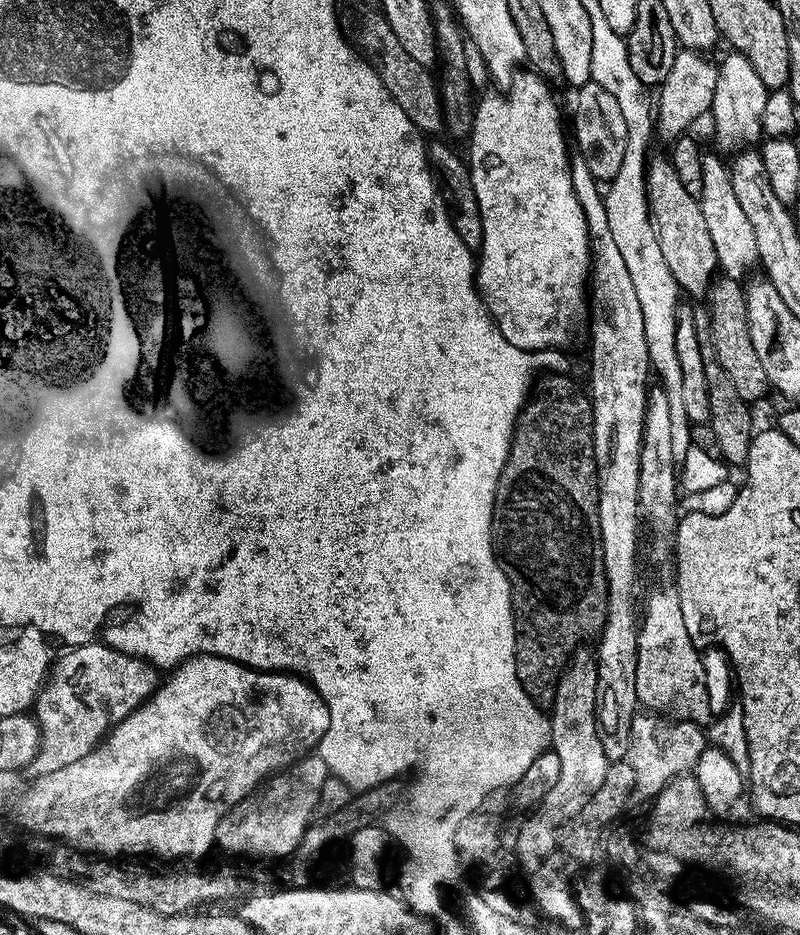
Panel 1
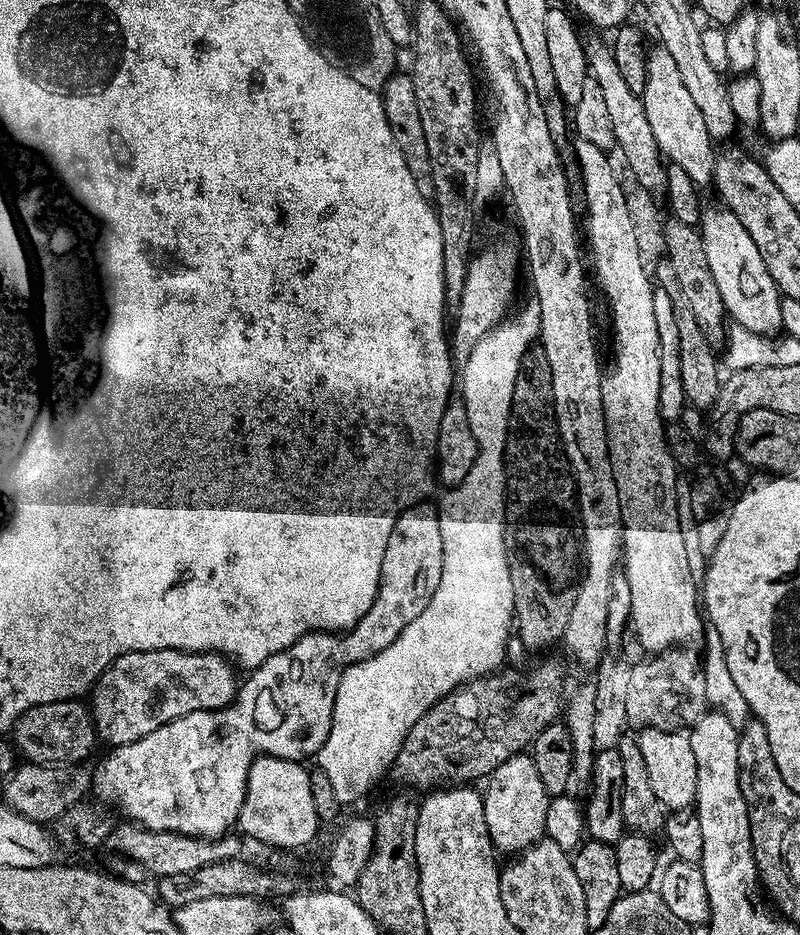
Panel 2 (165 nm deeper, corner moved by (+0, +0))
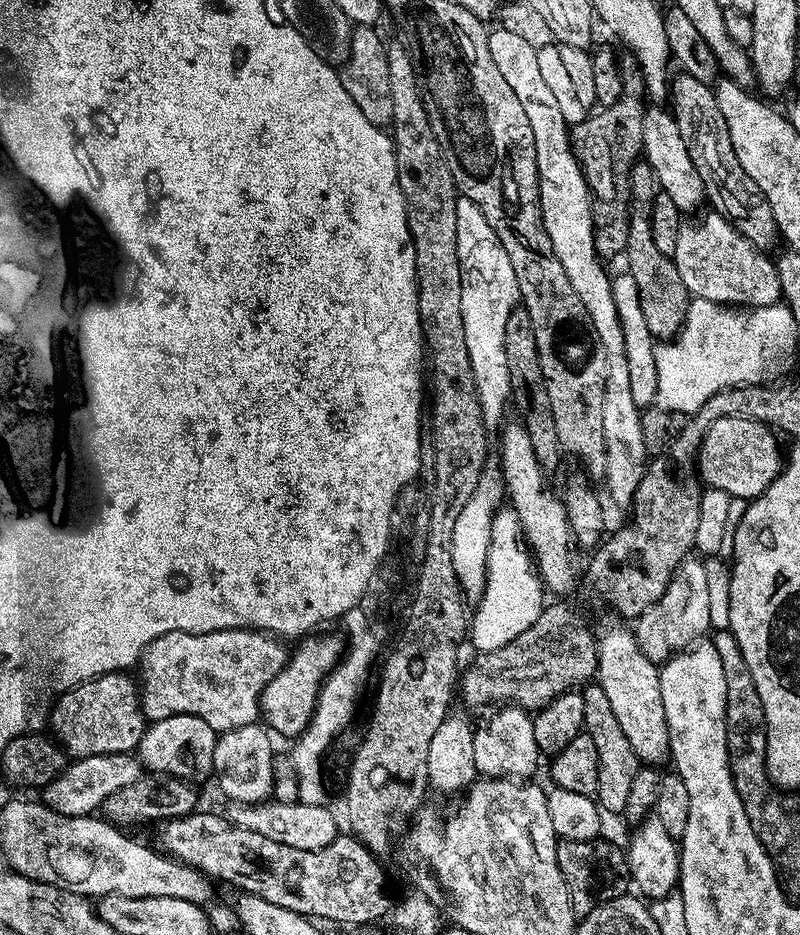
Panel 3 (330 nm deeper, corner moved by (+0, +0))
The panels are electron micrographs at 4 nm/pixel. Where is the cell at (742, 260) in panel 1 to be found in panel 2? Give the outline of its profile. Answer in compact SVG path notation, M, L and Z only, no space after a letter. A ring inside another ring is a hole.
M663 46L655 47L647 49L646 86L642 93L646 106L646 118L650 121L654 142L660 148L661 157L682 166L682 170L686 170L686 174L690 174L690 178L695 184L698 186L711 185L717 153L712 152L714 141L706 130L702 110L698 110L698 105L687 92L686 85L682 82L682 73L678 71L674 58L670 58L670 54Z

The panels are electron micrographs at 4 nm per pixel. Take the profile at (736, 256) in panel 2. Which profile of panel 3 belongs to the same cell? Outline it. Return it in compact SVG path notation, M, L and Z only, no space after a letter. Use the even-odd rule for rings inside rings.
M648 106L644 110L642 122L643 159L650 165L656 175L659 191L670 196L671 201L682 214L692 212L701 203L705 203L704 183L690 158L690 150L676 125L676 119L662 106Z

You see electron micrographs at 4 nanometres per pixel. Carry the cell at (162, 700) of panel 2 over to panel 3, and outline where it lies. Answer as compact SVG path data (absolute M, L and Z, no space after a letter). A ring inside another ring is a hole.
M231 628L210 634L171 632L154 638L145 646L138 661L145 721L155 722L171 716L197 716L217 734L257 723L261 715L260 695L288 662L289 649L284 649L280 644L283 643L277 637L266 632L257 632L255 628Z

